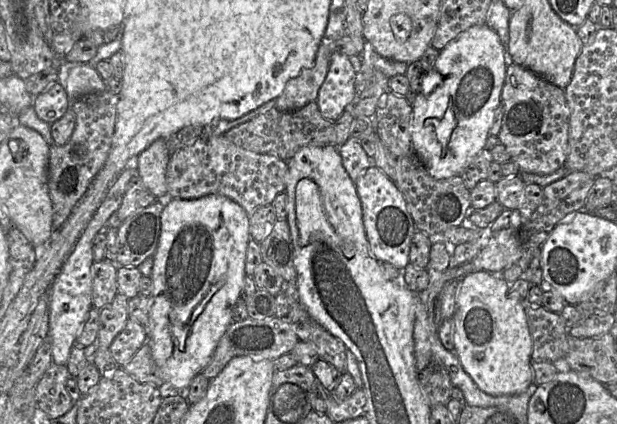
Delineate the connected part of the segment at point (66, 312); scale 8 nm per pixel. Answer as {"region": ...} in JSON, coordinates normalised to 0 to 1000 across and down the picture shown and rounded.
{"region":[[[219,382],[201,399],[191,415],[173,462],[164,479],[152,509],[131,552],[118,590],[109,606],[97,642],[81,677],[81,752],[78,800],[84,814],[84,856],[107,861],[115,825],[123,811],[126,781],[141,750],[149,724],[149,575],[156,552],[172,531],[183,502],[188,502],[196,483],[211,422],[224,413]]]}

